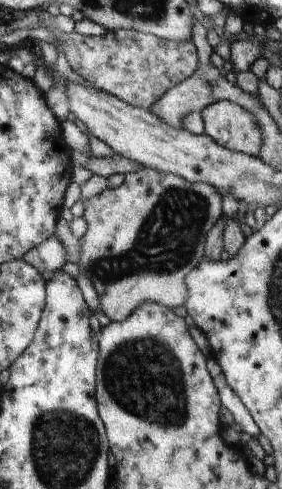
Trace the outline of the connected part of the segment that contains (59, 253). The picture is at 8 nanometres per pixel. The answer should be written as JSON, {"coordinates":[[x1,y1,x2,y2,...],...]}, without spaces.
{"coordinates":[[54,234,22,255,22,259,35,267,41,274,45,271,53,273,62,270,66,262,66,249,62,247,60,239]]}

